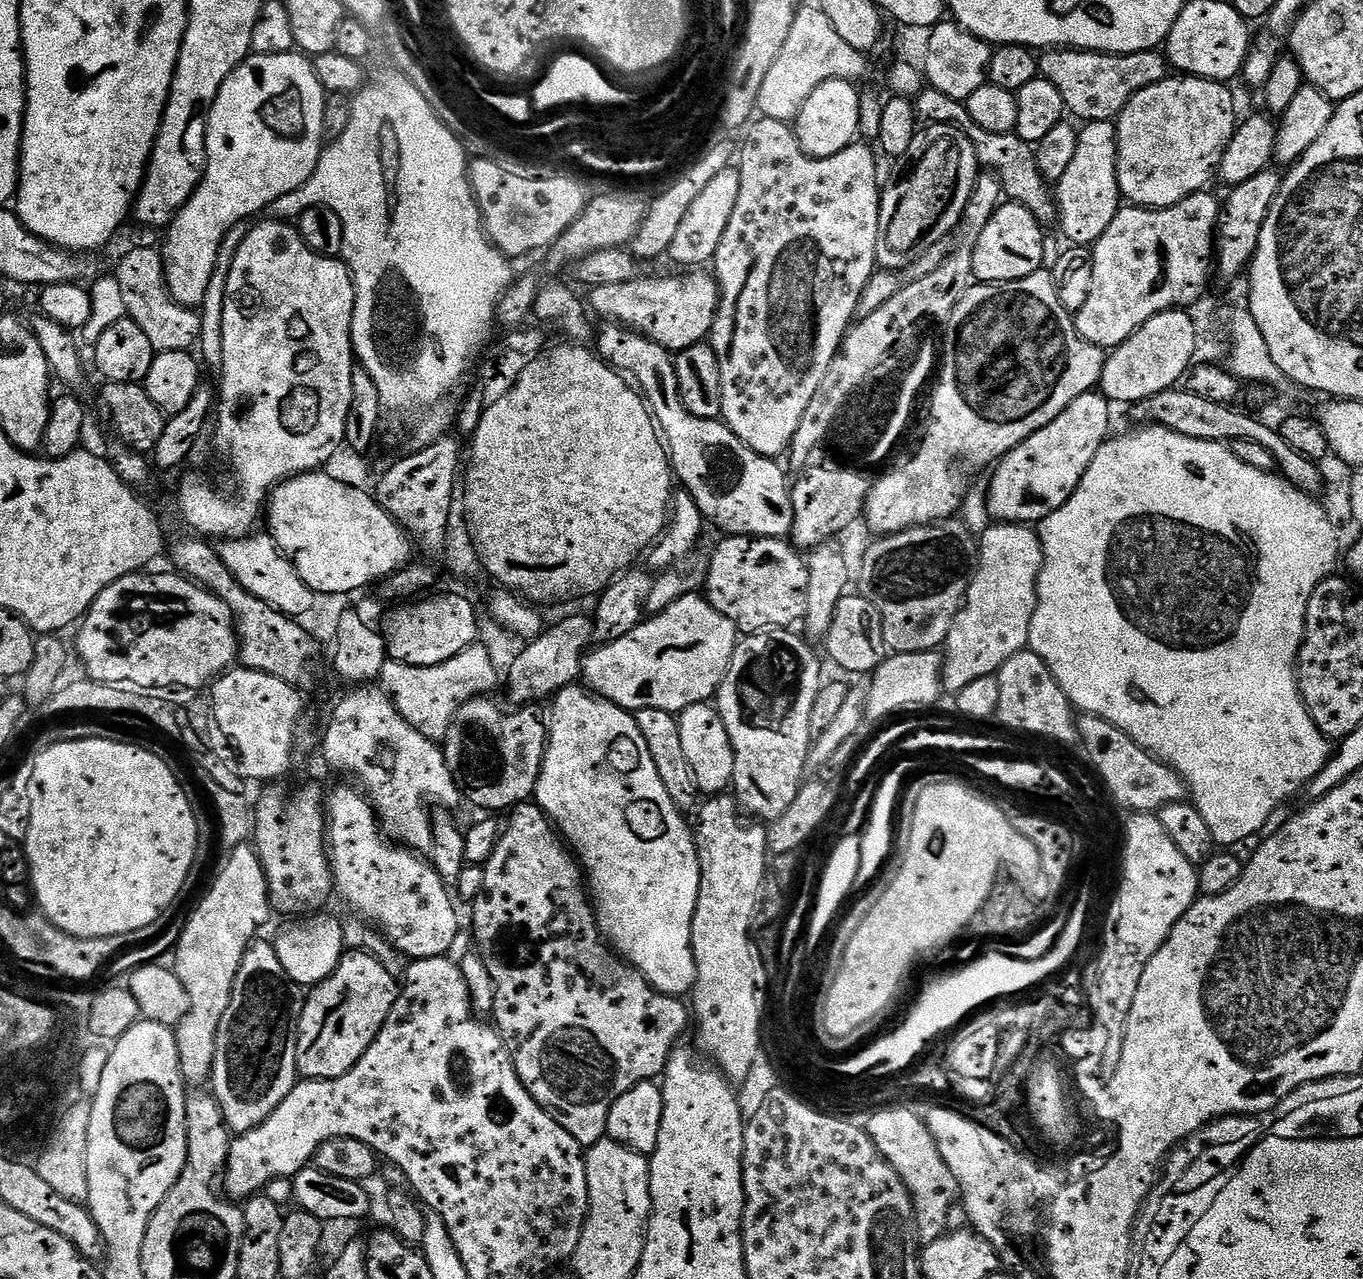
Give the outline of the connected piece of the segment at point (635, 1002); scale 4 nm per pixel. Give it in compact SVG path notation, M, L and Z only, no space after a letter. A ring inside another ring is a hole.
M534 802L517 804L507 813L508 821L502 824L502 831L496 841L496 849L492 857L482 866L484 877L482 878L482 890L478 898L472 901L472 936L476 939L475 951L479 952L480 960L486 966L490 978L494 982L496 997L494 998L494 1027L504 1040L512 1056L512 1065L528 1093L566 1130L566 1134L574 1137L581 1146L591 1146L605 1139L608 1135L608 1119L610 1118L610 1106L626 1094L634 1086L645 1082L655 1081L663 1077L664 1067L672 1056L673 1050L681 1043L680 1035L690 1028L690 1008L679 996L667 996L643 976L637 968L625 962L609 945L600 934L600 925L596 922L594 905L590 899L589 889L586 887L586 877L578 863L577 857L566 847L565 841L558 835L548 815Z

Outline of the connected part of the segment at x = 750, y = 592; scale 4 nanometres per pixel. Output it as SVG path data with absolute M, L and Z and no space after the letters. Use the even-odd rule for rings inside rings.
M728 536L724 541L717 546L712 552L712 561L708 564L708 576L706 572L706 588L708 584L708 592L706 591L706 598L714 606L714 610L721 612L726 618L730 618L730 622L734 622L737 629L743 630L745 633L751 634L761 630L770 628L788 628L792 623L803 621L804 611L806 610L806 582L808 581L808 565L805 557L787 539L781 538L775 540L774 538L766 538L761 536L759 538L754 536Z

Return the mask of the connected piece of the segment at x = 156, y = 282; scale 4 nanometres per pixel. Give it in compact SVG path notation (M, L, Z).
M152 248L130 249L114 270L114 277L122 288L127 319L142 326L156 353L186 352L199 341L201 313L191 308L183 308L168 293L168 284L164 280L164 257L157 249L156 252Z

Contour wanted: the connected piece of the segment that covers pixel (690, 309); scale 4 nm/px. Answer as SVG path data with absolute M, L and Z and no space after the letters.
M696 270L691 274L684 274L681 280L674 276L662 276L658 280L637 278L614 286L598 286L590 292L592 308L604 322L615 322L617 325L632 329L633 332L640 332L646 338L658 342L658 346L662 346L667 352L675 354L695 344L705 343L712 331L712 323L716 320L718 280L715 275L707 276L704 272L707 271Z

